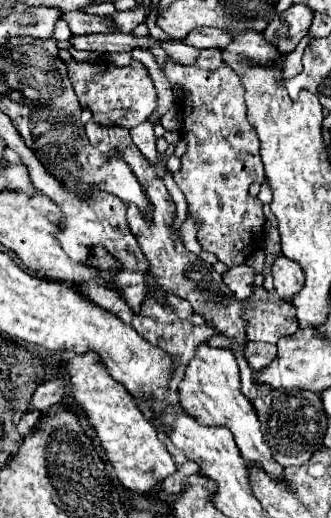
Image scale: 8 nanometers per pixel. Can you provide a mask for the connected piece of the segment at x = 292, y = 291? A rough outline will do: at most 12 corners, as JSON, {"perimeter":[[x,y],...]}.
{"perimeter":[[277,256],[273,284],[283,300],[303,288],[303,270],[293,260]]}

